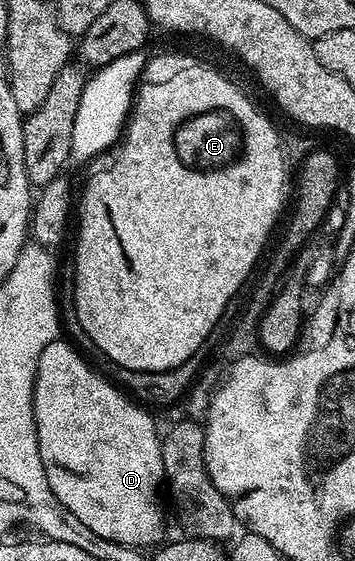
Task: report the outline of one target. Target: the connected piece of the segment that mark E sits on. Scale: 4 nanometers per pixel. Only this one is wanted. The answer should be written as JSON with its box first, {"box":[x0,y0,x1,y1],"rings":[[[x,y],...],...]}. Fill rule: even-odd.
{"box":[75,58,289,371],"rings":[[[148,58],[146,67],[143,70],[142,78],[138,81],[138,90],[134,92],[134,100],[130,107],[129,118],[125,124],[125,130],[121,135],[121,142],[118,144],[119,152],[115,155],[115,160],[108,165],[104,171],[99,171],[83,187],[83,200],[77,203],[77,223],[79,219],[79,240],[75,243],[75,319],[79,322],[81,330],[87,334],[87,339],[104,355],[107,359],[115,362],[116,368],[124,367],[130,371],[168,371],[185,361],[189,357],[201,351],[202,343],[215,331],[215,326],[219,323],[219,318],[227,311],[227,306],[231,303],[231,298],[243,287],[243,282],[251,275],[251,270],[255,267],[255,262],[259,259],[259,254],[263,251],[263,246],[267,243],[267,234],[271,231],[271,226],[279,219],[279,214],[283,211],[283,202],[288,202],[289,187],[287,191],[287,166],[288,160],[285,158],[285,143],[279,140],[279,135],[275,132],[275,127],[255,108],[255,103],[238,87],[235,83],[230,83],[223,75],[215,75],[211,67],[191,67],[187,59],[155,59]]]}

